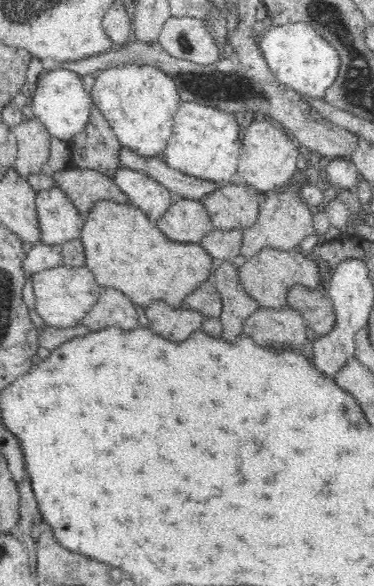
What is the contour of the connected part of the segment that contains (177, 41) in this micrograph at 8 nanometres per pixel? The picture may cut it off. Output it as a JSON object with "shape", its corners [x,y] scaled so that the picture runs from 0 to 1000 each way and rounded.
{"shape":[[[457,27],[439,39],[422,72],[452,94],[532,111],[564,111],[594,96],[591,77],[553,51],[553,39],[505,27]]]}

